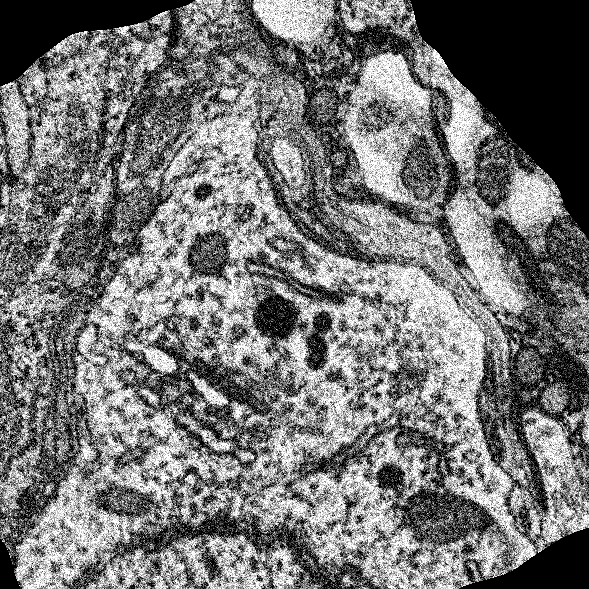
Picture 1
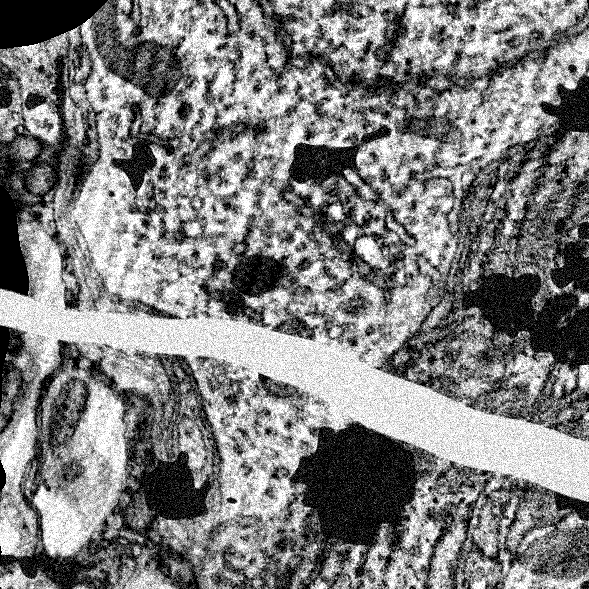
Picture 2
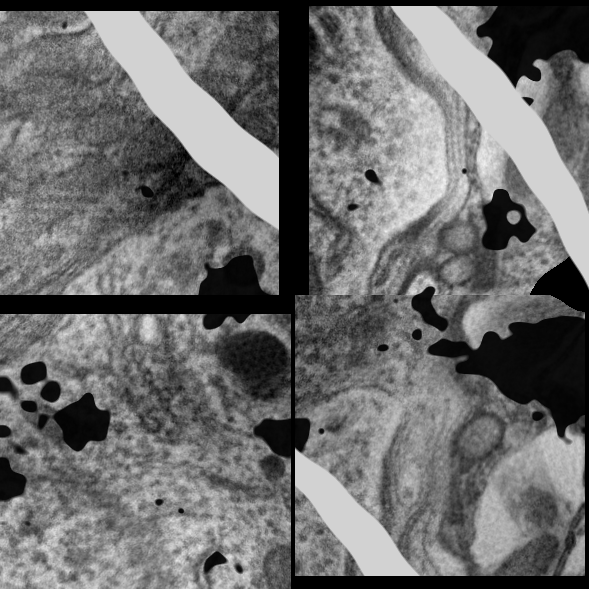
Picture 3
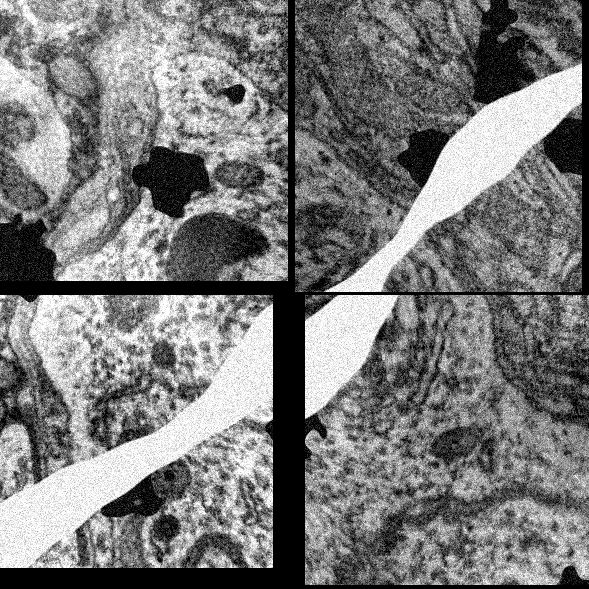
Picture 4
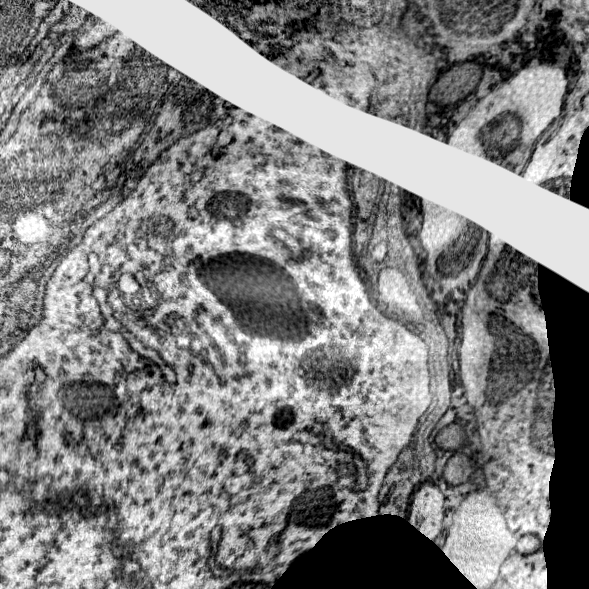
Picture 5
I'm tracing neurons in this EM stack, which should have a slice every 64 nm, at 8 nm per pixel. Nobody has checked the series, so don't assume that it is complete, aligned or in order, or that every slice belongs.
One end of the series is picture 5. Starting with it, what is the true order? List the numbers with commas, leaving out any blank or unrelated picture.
5, 4, 3, 2, 1

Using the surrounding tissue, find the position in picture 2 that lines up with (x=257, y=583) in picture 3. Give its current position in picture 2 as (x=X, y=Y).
(x=180, y=41)

